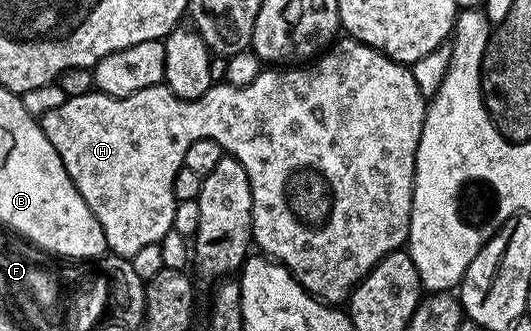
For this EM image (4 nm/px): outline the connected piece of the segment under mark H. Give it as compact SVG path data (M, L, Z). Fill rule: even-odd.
M340 37L334 45L324 49L310 64L299 64L294 68L264 68L257 76L257 80L253 80L253 84L244 86L213 84L205 92L205 96L200 98L178 98L166 84L141 88L141 92L133 92L124 98L114 98L98 92L90 93L72 93L61 104L57 104L57 108L41 115L41 125L45 136L49 136L49 144L57 148L57 156L61 156L61 164L65 164L65 172L69 172L77 192L81 192L81 200L85 200L85 204L89 204L89 212L97 216L97 224L101 224L101 232L105 232L110 253L131 259L133 252L145 248L145 244L160 243L172 230L176 203L173 196L173 180L183 166L189 144L193 144L193 140L198 138L219 139L224 151L245 168L253 192L251 237L254 245L260 246L263 249L260 251L266 257L280 262L299 281L301 288L305 288L312 296L320 298L327 305L339 306L346 303L355 290L355 285L381 259L389 256L389 252L404 249L407 245L415 187L415 157L421 140L421 128L427 115L427 102L425 95L417 88L417 80L413 80L410 65L395 62L380 50L369 48L355 38Z

